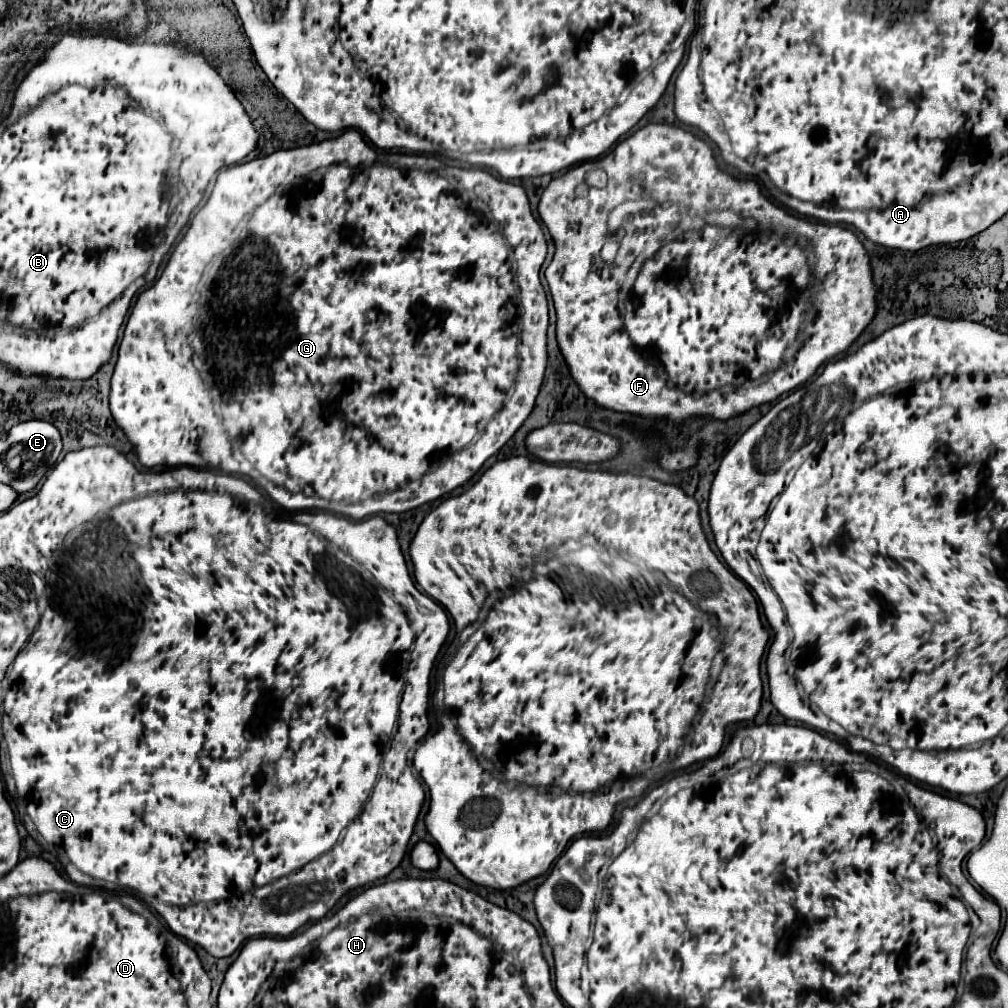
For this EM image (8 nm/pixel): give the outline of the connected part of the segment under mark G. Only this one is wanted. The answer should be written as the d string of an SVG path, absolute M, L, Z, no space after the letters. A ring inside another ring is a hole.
M347 129L337 139L327 139L323 143L313 143L313 145L307 145L307 147L295 147L295 149L275 151L273 155L259 157L259 159L253 159L253 161L247 161L247 163L241 163L241 165L233 165L233 167L227 167L227 169L221 169L219 171L209 201L193 217L193 221L191 221L191 225L189 225L183 241L171 253L165 271L161 273L161 277L147 291L143 291L139 295L139 299L135 303L135 309L131 311L131 315L127 319L127 325L125 325L125 331L123 331L123 339L121 339L121 345L119 345L119 359L117 359L117 365L115 365L113 379L111 379L111 397L109 397L111 413L115 417L115 423L125 431L125 435L129 437L129 441L135 445L137 455L139 455L139 461L145 467L159 467L159 465L161 467L177 467L179 465L179 467L199 467L199 469L203 469L207 465L207 461L211 461L207 467L254 480L258 488L267 491L273 501L277 501L281 507L285 507L289 511L295 511L295 509L321 509L321 511L349 515L353 519L365 519L365 517L377 515L377 513L403 513L403 511L415 509L415 507L419 507L423 503L435 501L435 499L439 499L445 493L451 493L453 489L457 489L459 485L463 485L465 481L469 481L479 471L479 467L513 437L513 433L523 425L523 421L533 411L535 397L537 397L539 387L543 383L543 373L545 373L545 365L547 365L548 361L545 345L547 345L549 311L547 295L545 295L545 289L543 289L541 279L539 279L539 269L541 269L541 265L545 261L545 255L547 255L547 241L545 241L545 235L541 231L541 225L535 221L535 217L533 217L533 213L529 209L529 199L527 199L523 187L513 185L513 183L507 183L507 181L499 181L491 173L487 173L483 169L475 169L475 167L471 167L471 169L459 169L459 167L455 167L455 171L451 170L451 168L446 169L446 166L443 163L441 164L437 158L432 160L433 168L431 168L430 155L418 155L419 159L425 159L426 161L422 165L417 164L403 167L405 163L399 165L395 161L395 157L393 157L393 161L387 161L387 159L381 161L379 159L379 163L355 163L355 151L373 151L373 149L365 143L358 131L355 131L355 129ZM511 249L513 249L515 261L517 261L517 283L519 283L519 287L515 287L515 263L511 263ZM215 271L217 271L217 275L221 271L239 273L239 281L235 283L231 279L231 287L227 291L225 289L225 283L219 283L219 277L215 275ZM197 303L199 303L199 319L197 319L197 323L194 325L193 317L197 313ZM201 377L203 379L219 377L219 381L211 381L211 389L205 389Z

